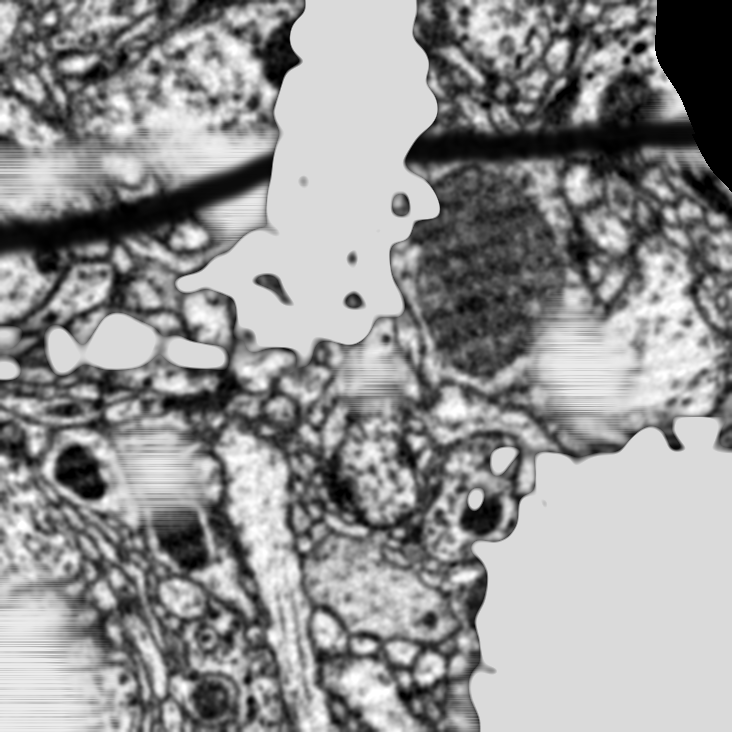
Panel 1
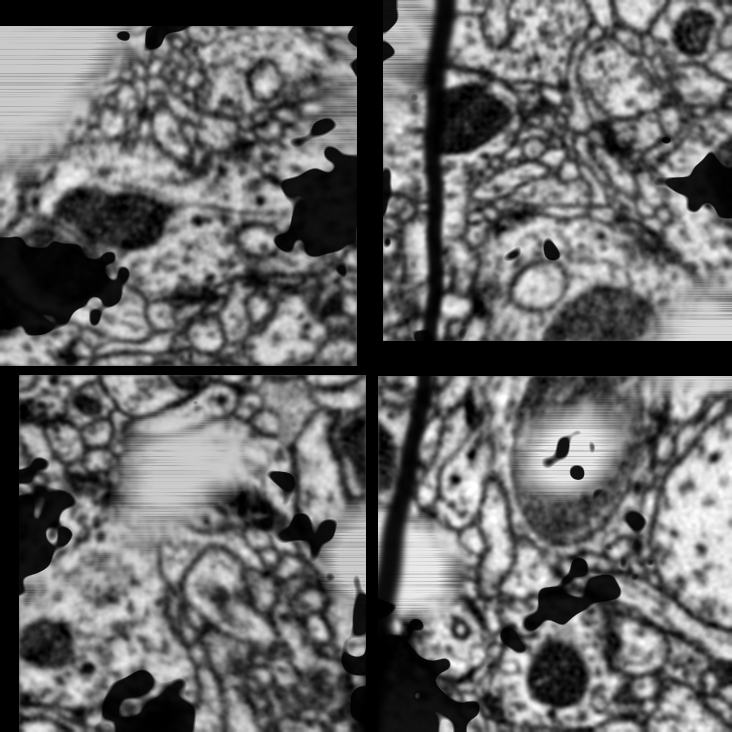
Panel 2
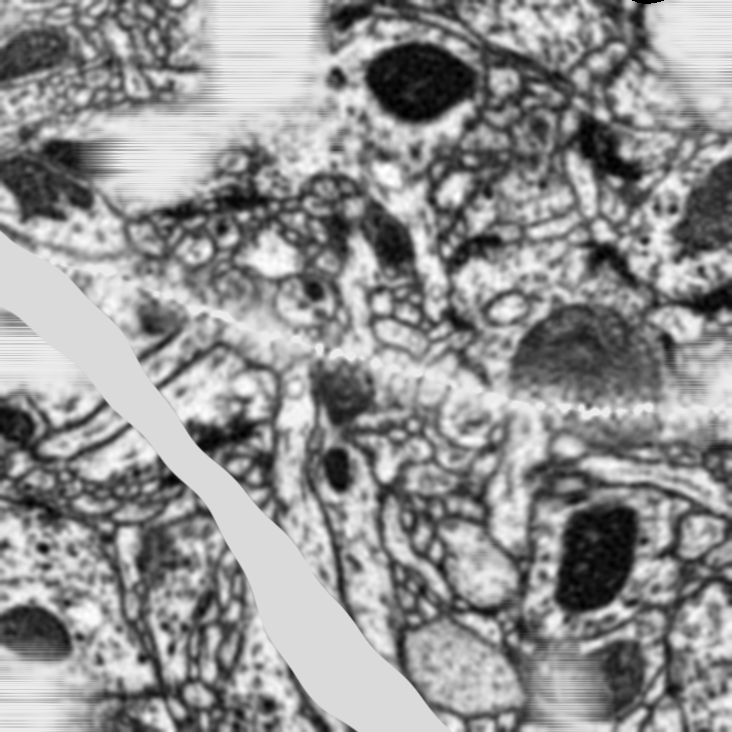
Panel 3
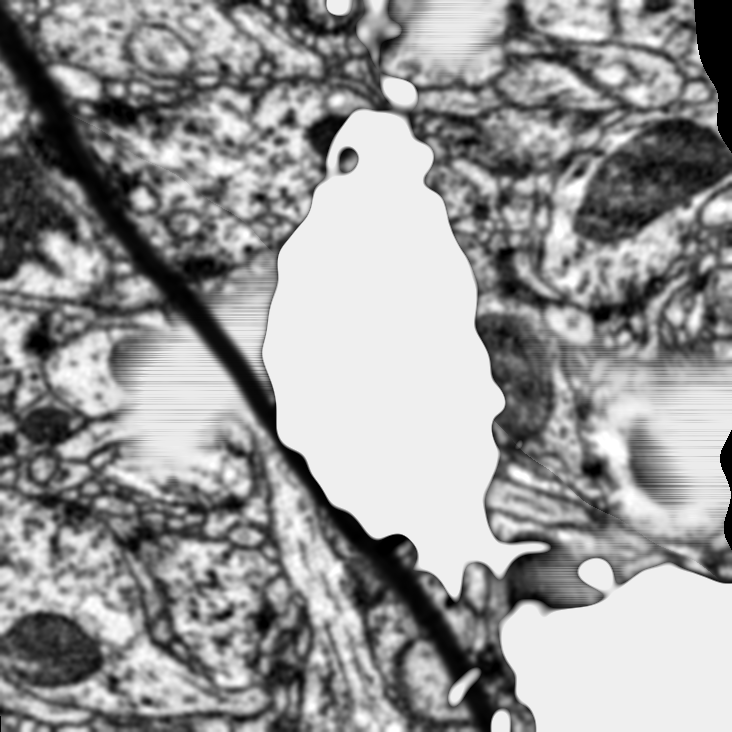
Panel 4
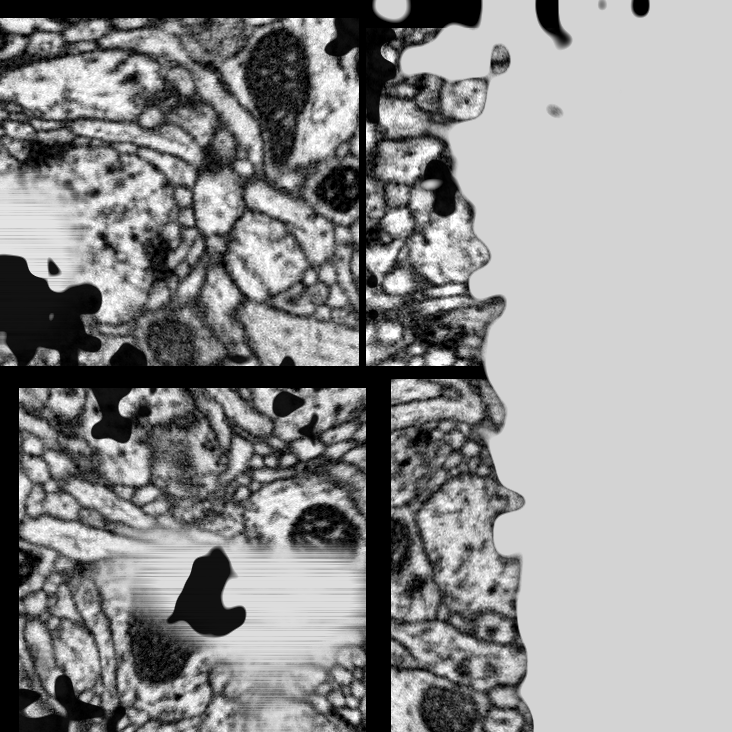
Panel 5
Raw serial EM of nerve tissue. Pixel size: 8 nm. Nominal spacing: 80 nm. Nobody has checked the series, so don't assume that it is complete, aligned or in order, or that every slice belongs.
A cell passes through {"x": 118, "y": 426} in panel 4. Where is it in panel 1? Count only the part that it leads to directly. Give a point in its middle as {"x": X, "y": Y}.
{"x": 86, "y": 287}

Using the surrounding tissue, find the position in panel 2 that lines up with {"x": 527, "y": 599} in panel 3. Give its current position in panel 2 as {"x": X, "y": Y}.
{"x": 495, "y": 677}

